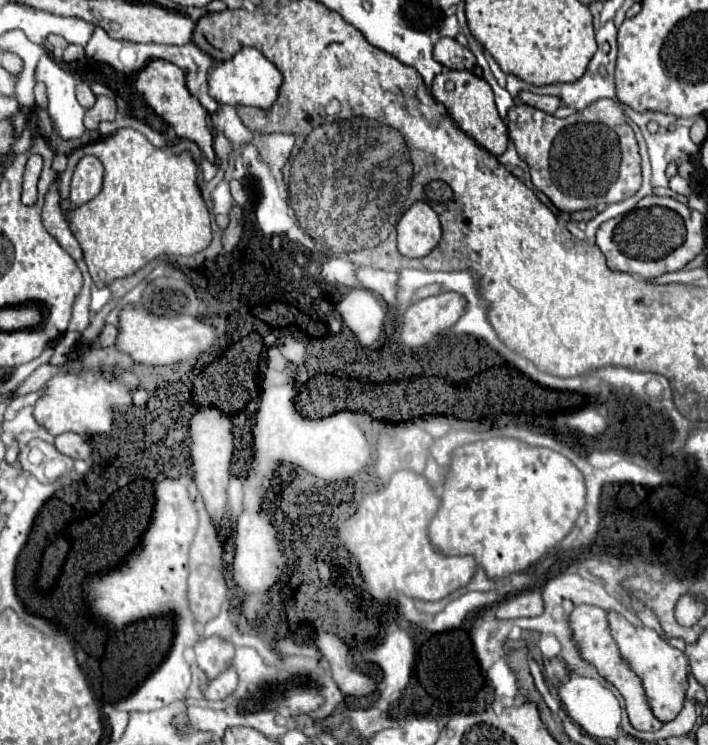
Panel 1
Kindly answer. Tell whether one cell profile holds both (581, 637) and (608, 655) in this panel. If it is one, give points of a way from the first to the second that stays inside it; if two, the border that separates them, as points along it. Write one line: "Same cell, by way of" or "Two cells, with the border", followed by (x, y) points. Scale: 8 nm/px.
Same cell, by way of (590, 649)

